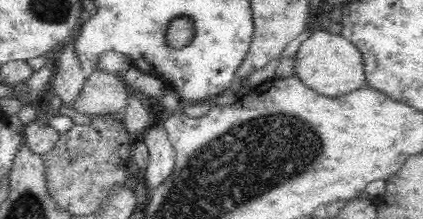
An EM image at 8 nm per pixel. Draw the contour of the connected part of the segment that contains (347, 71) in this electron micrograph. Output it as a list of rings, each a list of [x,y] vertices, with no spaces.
[[[330,30],[312,31],[312,35],[302,42],[296,55],[294,73],[310,89],[335,98],[351,91],[367,87],[364,73],[362,52],[342,34],[331,33]]]

